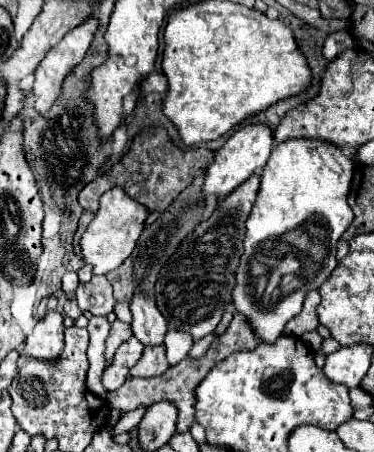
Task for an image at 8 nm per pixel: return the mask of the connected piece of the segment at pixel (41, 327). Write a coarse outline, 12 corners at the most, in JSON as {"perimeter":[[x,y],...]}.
{"perimeter":[[47,312],[27,336],[21,354],[57,362],[63,316]]}

